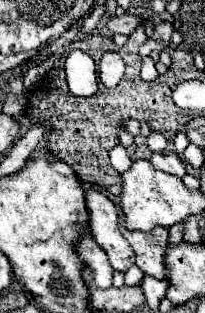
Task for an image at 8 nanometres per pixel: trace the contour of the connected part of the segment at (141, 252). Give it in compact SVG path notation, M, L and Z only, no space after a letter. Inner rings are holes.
M119 218L121 222L121 234L125 236L125 240L133 246L135 256L137 256L137 266L157 278L163 280L165 274L165 246L167 246L167 228L156 226L150 232L139 232L125 230L123 226L123 218Z

